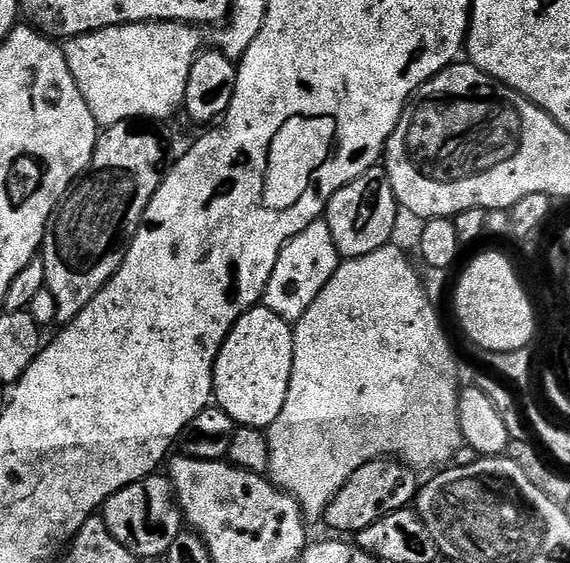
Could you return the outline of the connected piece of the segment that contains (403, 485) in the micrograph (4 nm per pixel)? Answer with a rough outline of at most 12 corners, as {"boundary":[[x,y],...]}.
{"boundary":[[370,460],[348,478],[322,523],[355,537],[415,500],[417,472]]}

